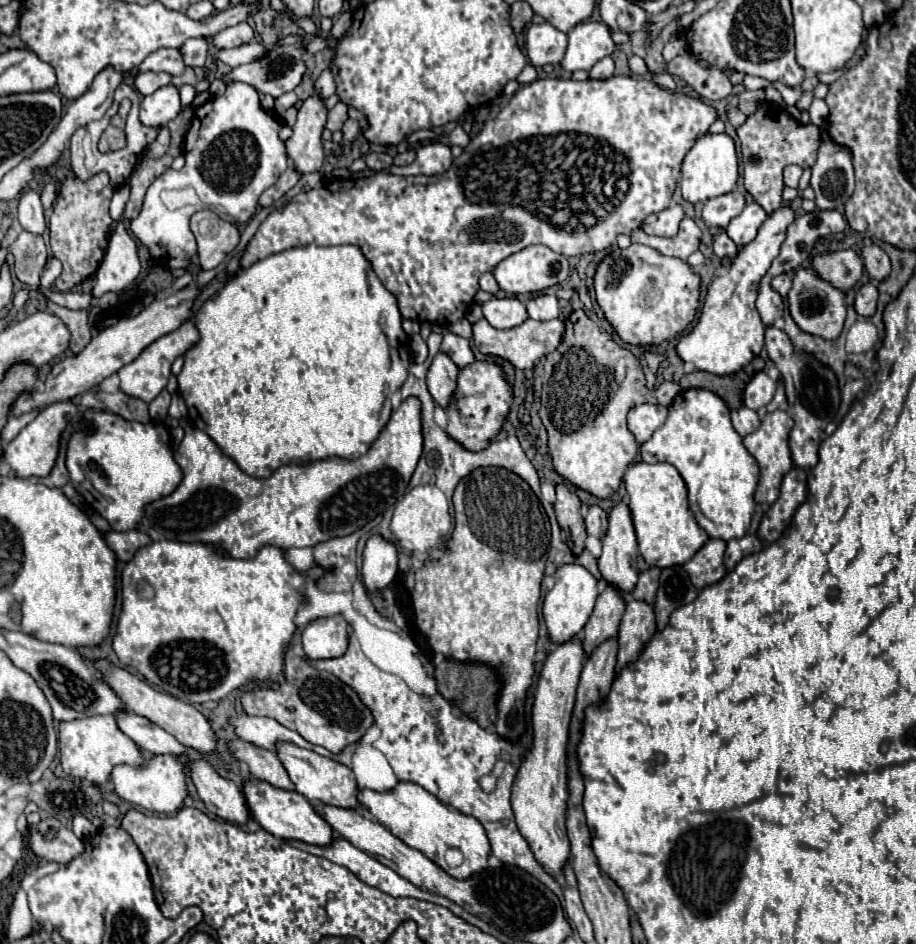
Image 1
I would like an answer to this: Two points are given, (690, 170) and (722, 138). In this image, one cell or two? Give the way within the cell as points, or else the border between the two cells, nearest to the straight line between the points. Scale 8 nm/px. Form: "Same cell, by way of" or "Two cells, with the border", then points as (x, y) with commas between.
Same cell, by way of (708, 155)

